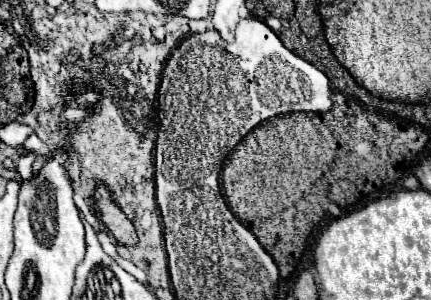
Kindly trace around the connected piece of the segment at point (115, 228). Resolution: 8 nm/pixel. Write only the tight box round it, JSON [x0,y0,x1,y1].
[96,187,136,245]

